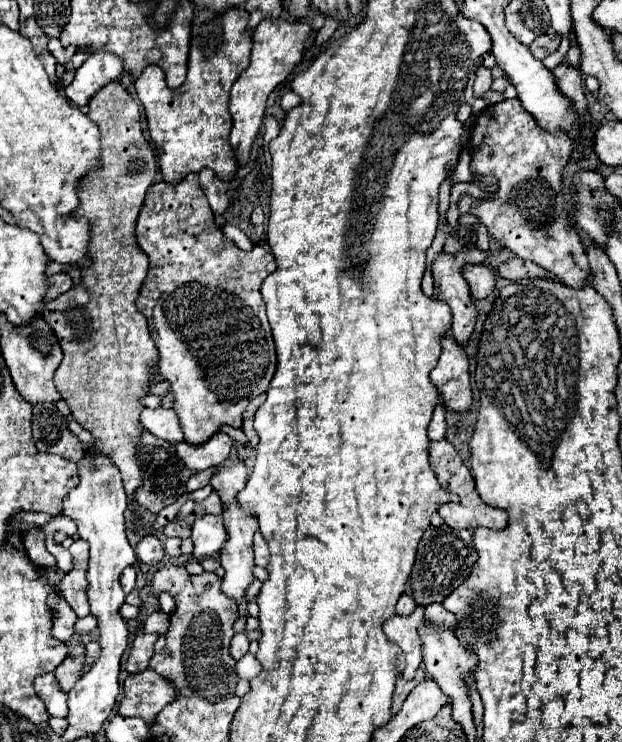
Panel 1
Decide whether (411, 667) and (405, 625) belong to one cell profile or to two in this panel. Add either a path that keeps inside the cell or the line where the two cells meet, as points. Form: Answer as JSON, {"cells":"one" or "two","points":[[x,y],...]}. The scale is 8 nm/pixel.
{"cells":"one","points":[[416,655]]}

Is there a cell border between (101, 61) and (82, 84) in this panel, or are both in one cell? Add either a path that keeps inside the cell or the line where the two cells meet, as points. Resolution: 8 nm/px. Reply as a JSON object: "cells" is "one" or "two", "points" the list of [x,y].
{"cells":"one","points":[[88,72]]}

